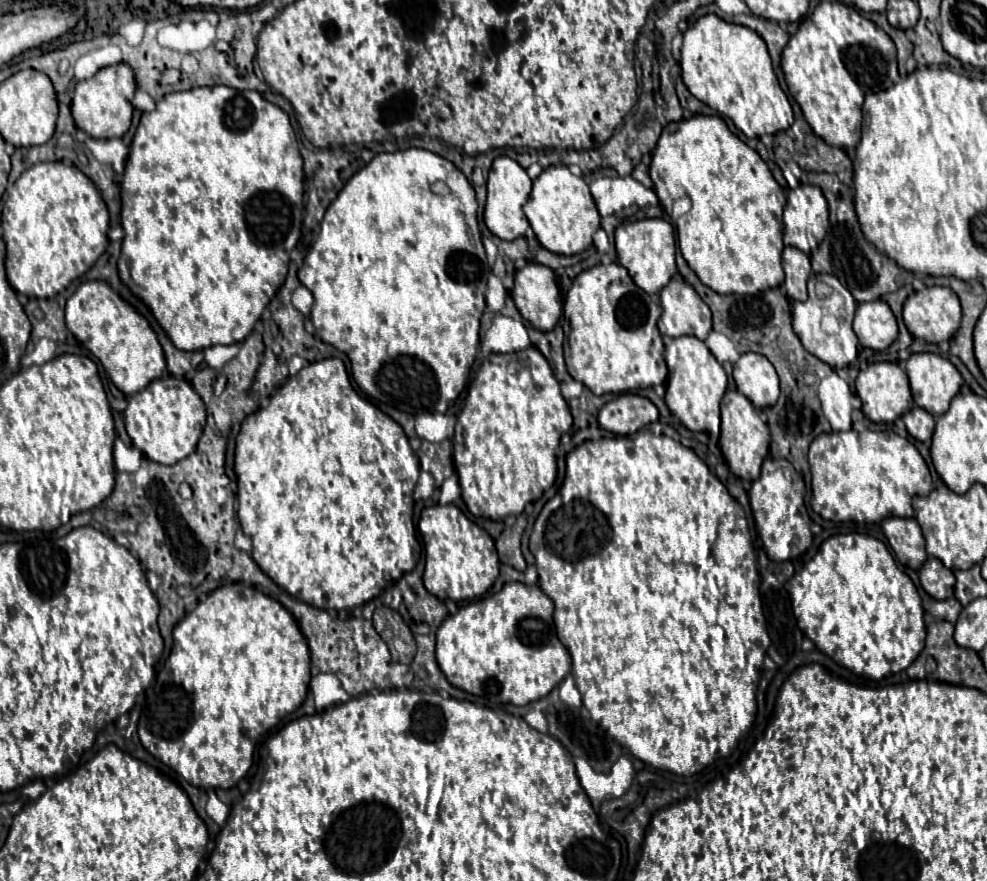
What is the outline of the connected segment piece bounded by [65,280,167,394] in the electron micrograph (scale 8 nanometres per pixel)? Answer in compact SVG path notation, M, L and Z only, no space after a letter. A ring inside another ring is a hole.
M89 280L77 288L77 292L67 300L65 322L71 334L99 358L109 378L123 394L141 392L167 368L163 348L149 320L103 280Z

